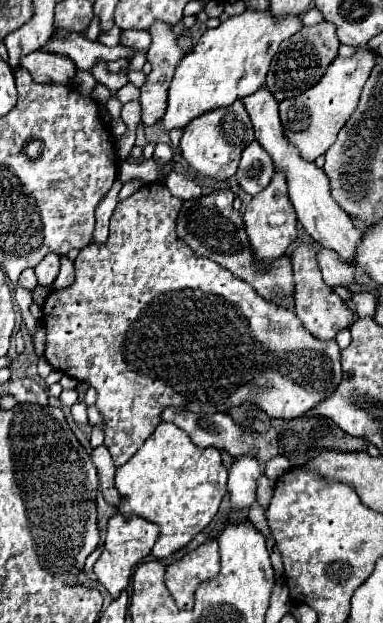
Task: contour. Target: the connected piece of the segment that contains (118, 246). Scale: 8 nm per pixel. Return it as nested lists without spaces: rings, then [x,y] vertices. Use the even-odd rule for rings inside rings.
[[[144,184],[136,194],[132,194],[126,200],[120,200],[112,218],[110,218],[110,236],[104,244],[92,242],[86,248],[80,250],[74,260],[76,280],[64,290],[54,290],[44,306],[42,306],[42,318],[40,324],[46,328],[46,348],[44,358],[60,372],[66,372],[68,376],[76,378],[78,382],[88,382],[96,390],[96,407],[104,420],[104,446],[110,450],[110,456],[116,466],[122,466],[128,462],[132,454],[138,452],[138,448],[146,442],[146,438],[154,432],[154,428],[160,424],[160,410],[166,406],[180,406],[190,412],[226,412],[232,406],[244,404],[250,396],[250,388],[256,384],[272,384],[274,388],[260,396],[260,410],[264,410],[272,418],[298,418],[304,412],[316,408],[322,400],[332,396],[332,392],[340,386],[342,380],[342,368],[340,368],[340,350],[336,340],[322,342],[316,340],[298,320],[298,316],[288,308],[276,308],[276,304],[266,302],[262,296],[258,296],[244,280],[236,278],[232,272],[222,268],[220,264],[208,260],[208,258],[196,258],[194,252],[176,236],[176,216],[182,206],[180,198],[174,198],[170,190],[164,184]]]

